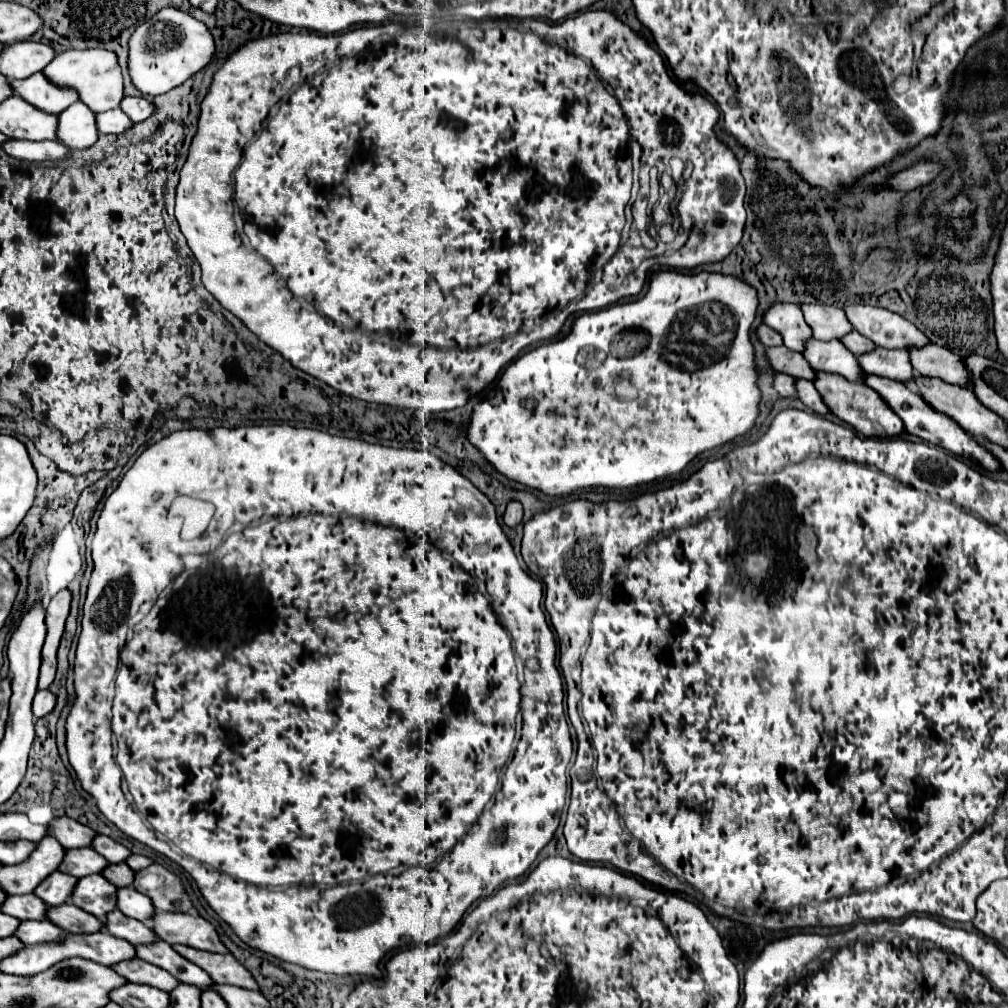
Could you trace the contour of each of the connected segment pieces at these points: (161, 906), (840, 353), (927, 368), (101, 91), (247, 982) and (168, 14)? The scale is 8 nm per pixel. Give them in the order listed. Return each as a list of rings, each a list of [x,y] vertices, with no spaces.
[[[150,864],[148,868],[136,872],[132,888],[146,894],[152,900],[156,912],[194,912],[180,878],[160,864]]]
[[[810,338],[808,344],[804,346],[802,356],[808,360],[808,364],[814,370],[840,374],[850,380],[860,380],[860,374],[864,374],[856,362],[856,356],[840,340],[822,342],[822,340]]]
[[[926,344],[922,348],[908,348],[912,368],[922,376],[936,376],[950,384],[968,386],[968,370],[960,362],[960,356],[938,344]]]
[[[64,50],[42,70],[42,74],[60,88],[76,90],[82,104],[94,112],[104,112],[108,108],[118,108],[122,94],[122,70],[116,62],[116,54],[108,50]]]
[[[176,944],[172,946],[180,956],[190,960],[192,964],[204,968],[204,972],[216,982],[216,984],[232,984],[240,988],[254,988],[258,990],[256,982],[252,976],[248,976],[248,970],[236,962],[232,954],[214,954],[214,952],[202,952],[190,946]]]
[[[162,8],[154,18],[134,30],[128,42],[128,74],[144,96],[166,94],[202,70],[214,54],[214,38],[206,24],[178,8]]]

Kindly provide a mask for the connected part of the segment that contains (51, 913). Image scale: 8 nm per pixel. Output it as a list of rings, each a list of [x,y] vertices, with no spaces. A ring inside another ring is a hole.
[[[70,902],[62,906],[50,906],[46,910],[46,920],[50,920],[52,924],[56,924],[58,928],[70,934],[90,934],[90,932],[102,930],[102,920],[72,906]]]

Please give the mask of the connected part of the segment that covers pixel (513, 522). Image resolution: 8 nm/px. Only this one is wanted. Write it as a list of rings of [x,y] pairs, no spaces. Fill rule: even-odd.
[[[518,500],[508,502],[504,522],[506,522],[506,526],[518,526],[522,522],[522,504]]]

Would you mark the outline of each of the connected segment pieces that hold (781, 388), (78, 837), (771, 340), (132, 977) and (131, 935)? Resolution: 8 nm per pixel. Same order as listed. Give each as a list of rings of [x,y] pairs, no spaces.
[[[776,372],[774,374],[774,388],[780,396],[794,396],[794,378],[788,376],[788,374],[780,374]]]
[[[60,816],[48,822],[48,832],[50,836],[54,836],[60,842],[60,846],[66,846],[66,848],[90,846],[90,838],[96,834],[88,826],[82,826],[80,822],[68,816]]]
[[[764,324],[758,326],[756,336],[758,336],[758,340],[760,340],[764,346],[780,346],[780,344],[782,344],[780,334],[774,332],[770,326],[764,326]]]
[[[138,958],[118,962],[116,966],[112,966],[112,970],[116,974],[120,974],[122,978],[126,978],[128,982],[148,984],[148,986],[160,988],[164,992],[170,992],[170,990],[174,990],[178,986],[178,980],[172,974],[168,974],[166,970],[162,970],[162,968],[154,966],[154,964],[138,960]]]
[[[112,910],[106,914],[104,918],[104,928],[116,936],[116,938],[122,938],[122,940],[128,940],[130,944],[146,944],[146,942],[154,942],[156,936],[154,932],[144,924],[144,922],[138,922],[134,918],[128,918],[124,914],[120,914],[120,910]]]

